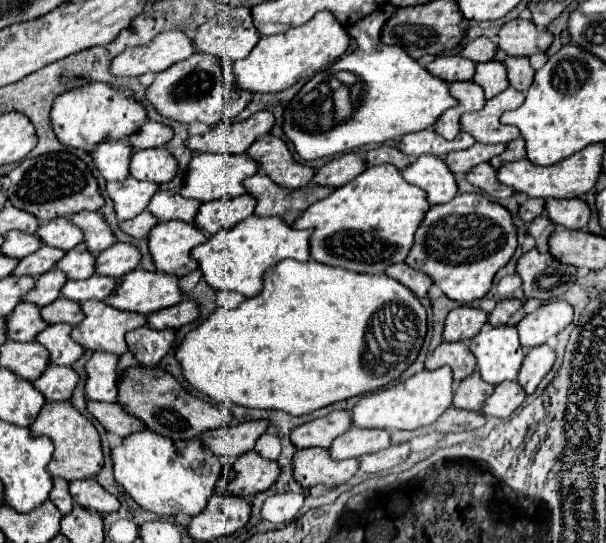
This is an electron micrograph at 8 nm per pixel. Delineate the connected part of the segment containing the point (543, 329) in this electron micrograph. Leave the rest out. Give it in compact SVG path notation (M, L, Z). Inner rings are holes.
M555 300L543 304L517 324L519 342L523 344L525 350L541 346L551 336L561 332L565 326L569 326L571 320L573 320L573 308L567 302Z

